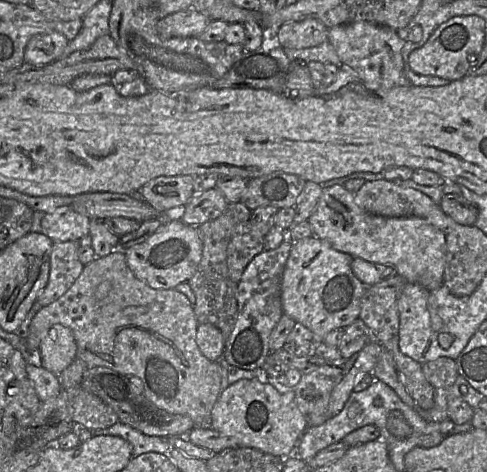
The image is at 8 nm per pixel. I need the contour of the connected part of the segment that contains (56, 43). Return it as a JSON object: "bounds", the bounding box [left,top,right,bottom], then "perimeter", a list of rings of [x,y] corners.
{"bounds":[24,32,69,65],"perimeter":[[[58,32],[33,36],[25,49],[24,60],[33,65],[47,65],[60,58],[69,41]]]}

